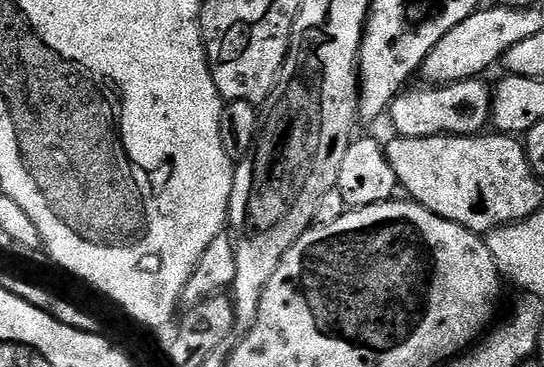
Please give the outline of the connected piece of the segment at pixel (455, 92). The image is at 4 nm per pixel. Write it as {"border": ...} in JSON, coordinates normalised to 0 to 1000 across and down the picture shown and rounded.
{"border":[[[882,213],[855,223],[825,223],[820,234],[774,232],[774,245],[744,240],[717,292],[717,324],[730,368],[739,376],[789,376],[814,365],[873,371],[899,351],[908,264],[901,234]]]}

